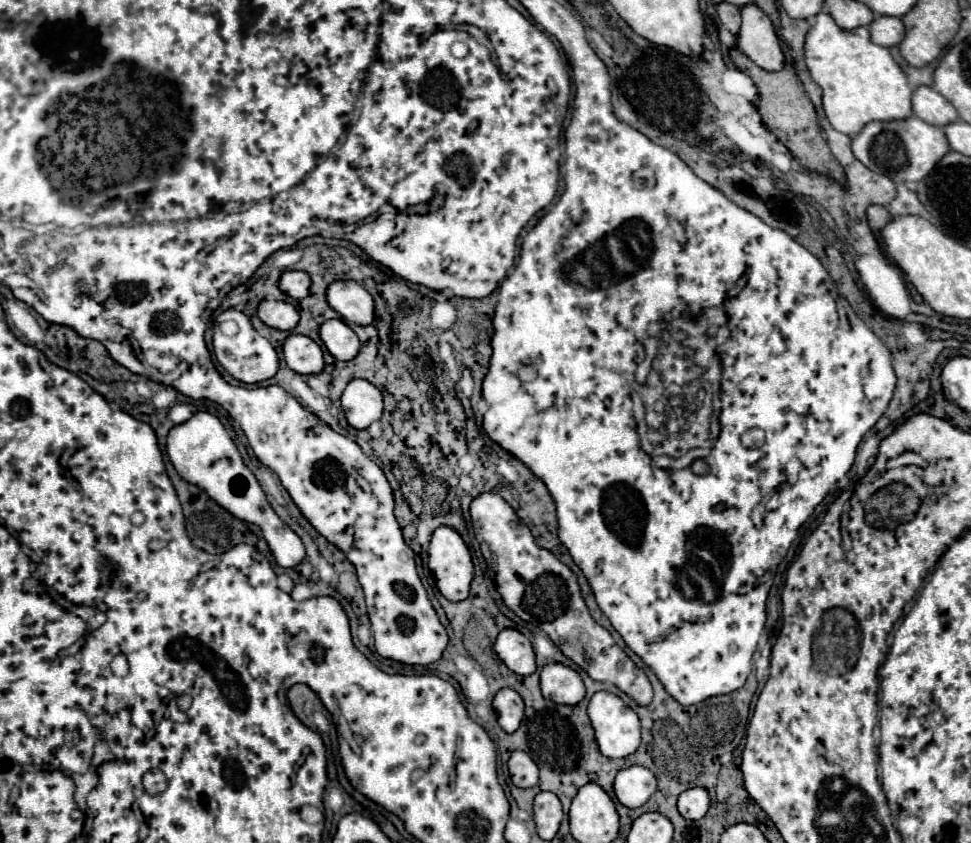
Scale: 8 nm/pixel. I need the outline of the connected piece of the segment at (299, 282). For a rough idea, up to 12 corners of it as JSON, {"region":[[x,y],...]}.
{"region":[[283,271],[279,289],[293,299],[307,297],[305,271]]}

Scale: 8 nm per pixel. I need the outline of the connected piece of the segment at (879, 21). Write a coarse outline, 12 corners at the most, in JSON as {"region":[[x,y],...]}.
{"region":[[877,17],[869,23],[871,41],[899,45],[905,27],[899,17]]}

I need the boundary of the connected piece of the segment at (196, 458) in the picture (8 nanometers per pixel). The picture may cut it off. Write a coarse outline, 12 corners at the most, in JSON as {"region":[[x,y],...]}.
{"region":[[195,413],[167,435],[177,473],[261,527],[279,567],[305,557],[223,423]]}

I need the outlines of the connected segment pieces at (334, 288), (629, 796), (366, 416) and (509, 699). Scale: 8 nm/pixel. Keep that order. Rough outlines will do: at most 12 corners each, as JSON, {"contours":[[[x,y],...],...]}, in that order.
{"contours":[[[333,281],[327,303],[347,323],[373,321],[373,297],[355,281]],[[647,767],[617,773],[613,789],[619,803],[637,809],[657,791]],[[353,379],[341,395],[351,427],[381,419],[383,397],[373,383]],[[513,689],[493,697],[497,721],[505,733],[517,731],[523,699]]]}

